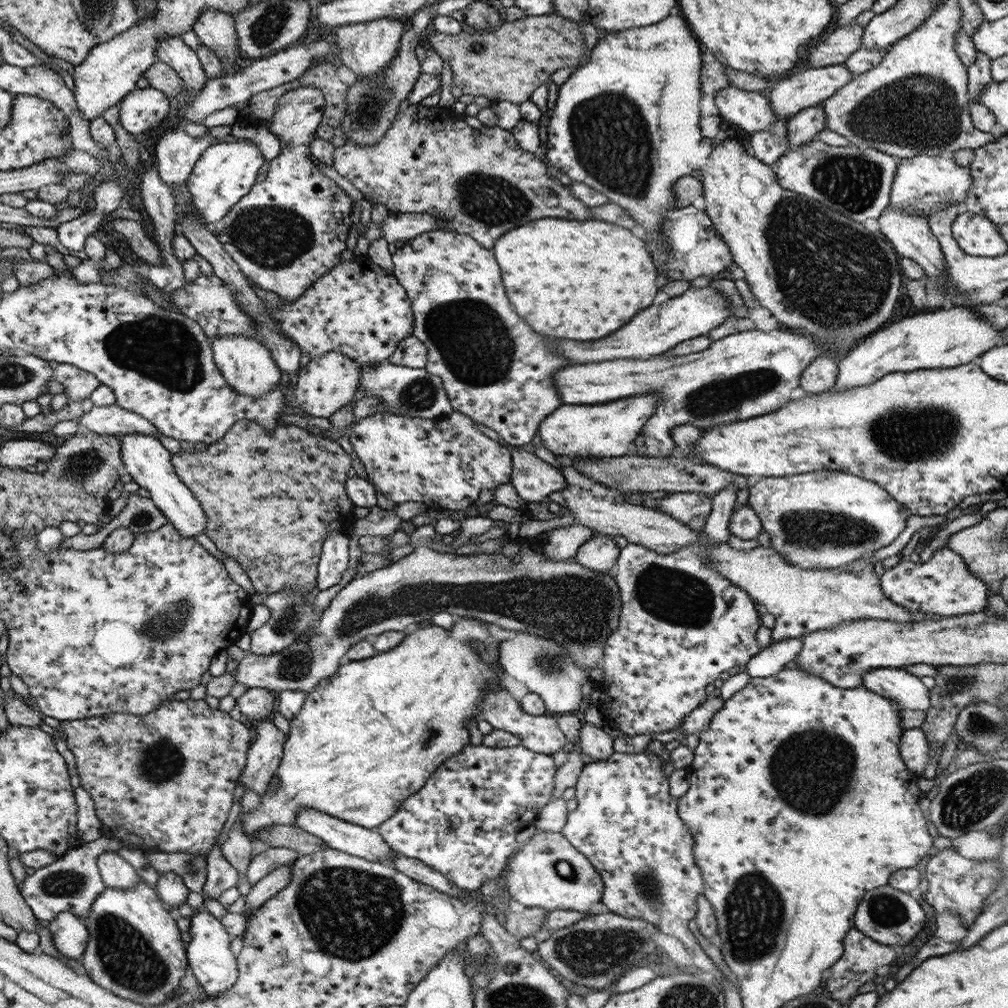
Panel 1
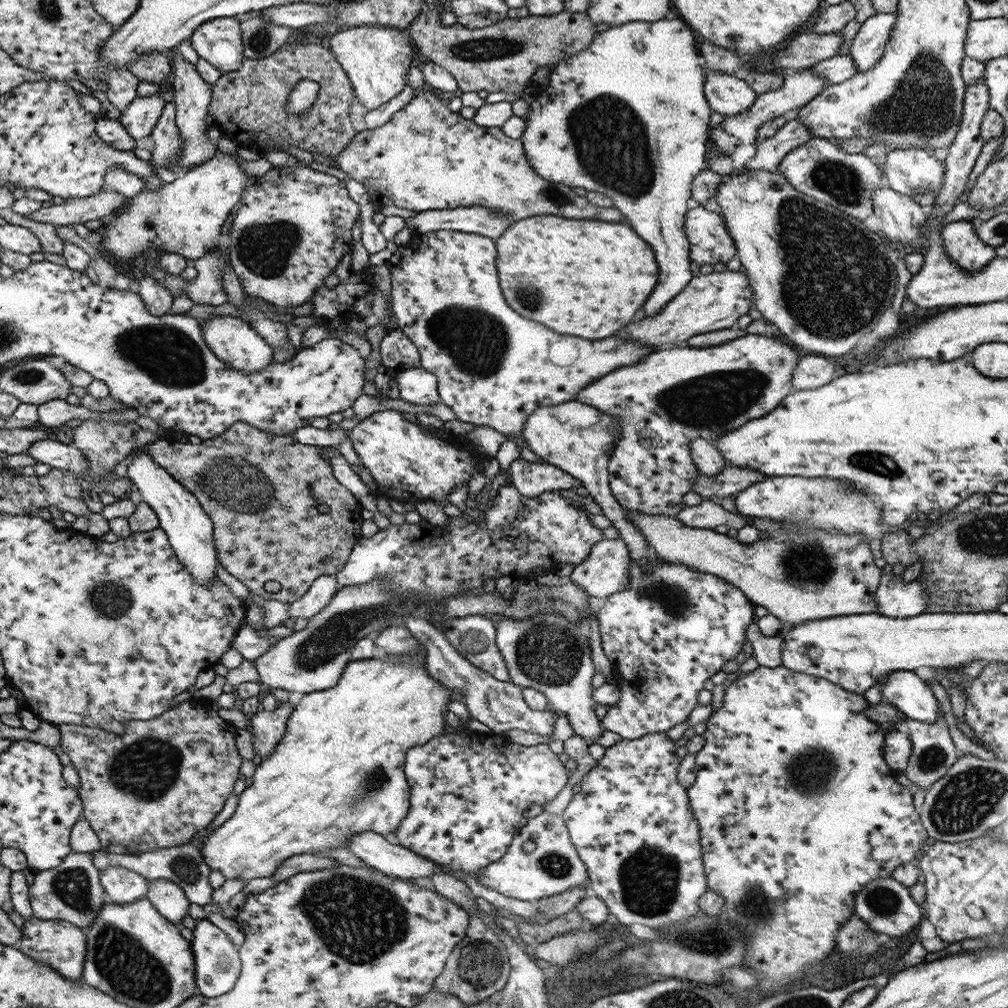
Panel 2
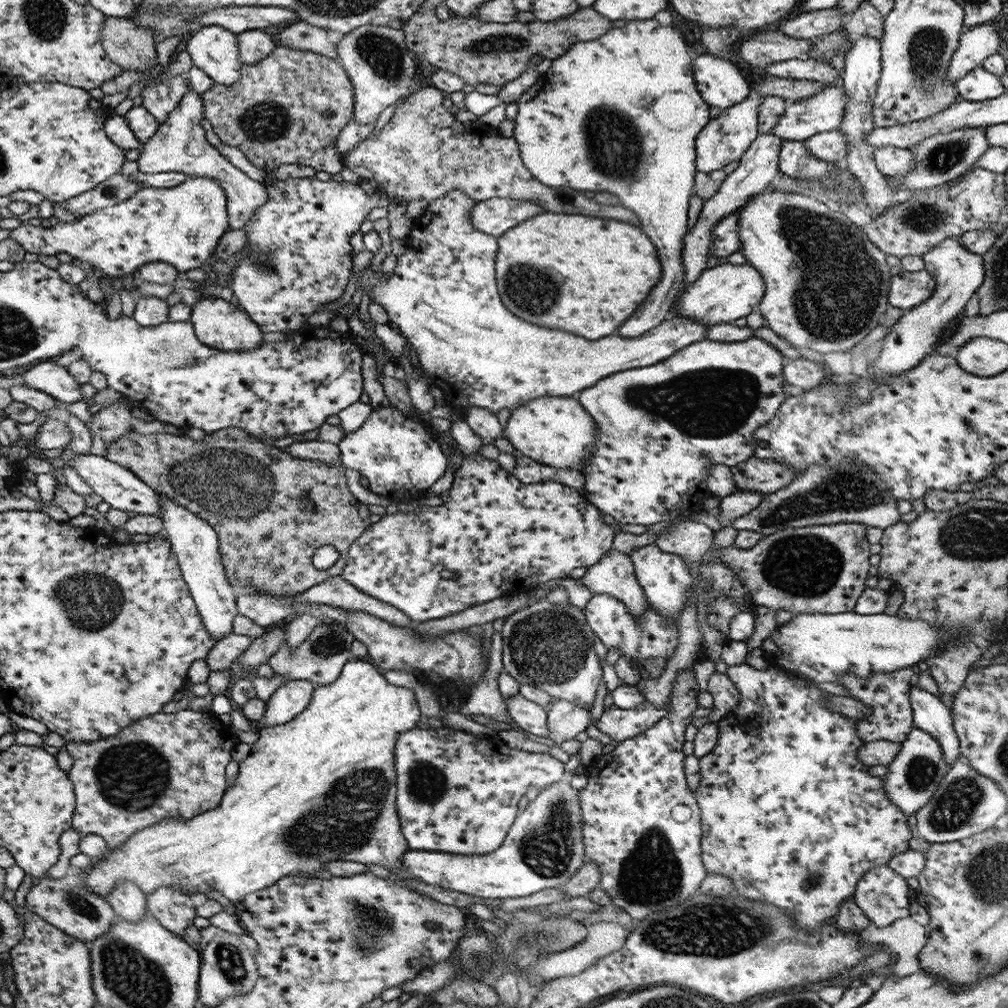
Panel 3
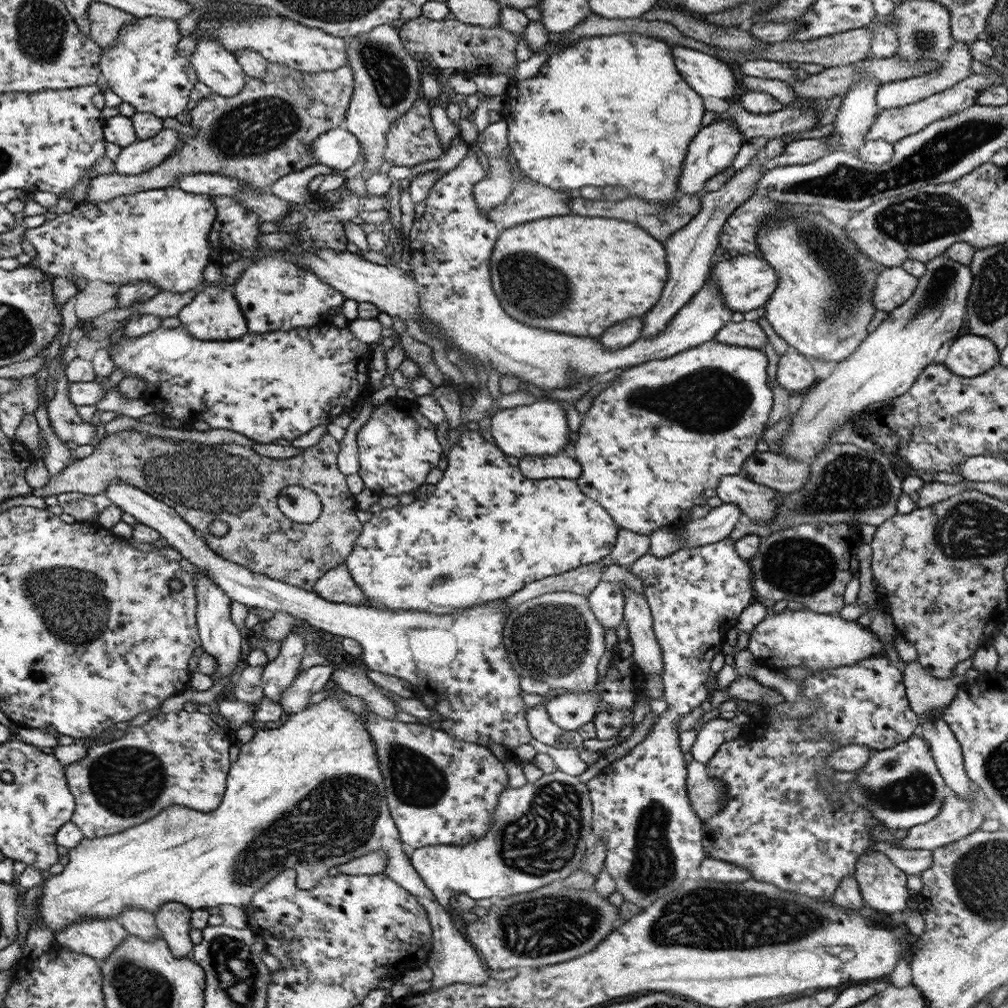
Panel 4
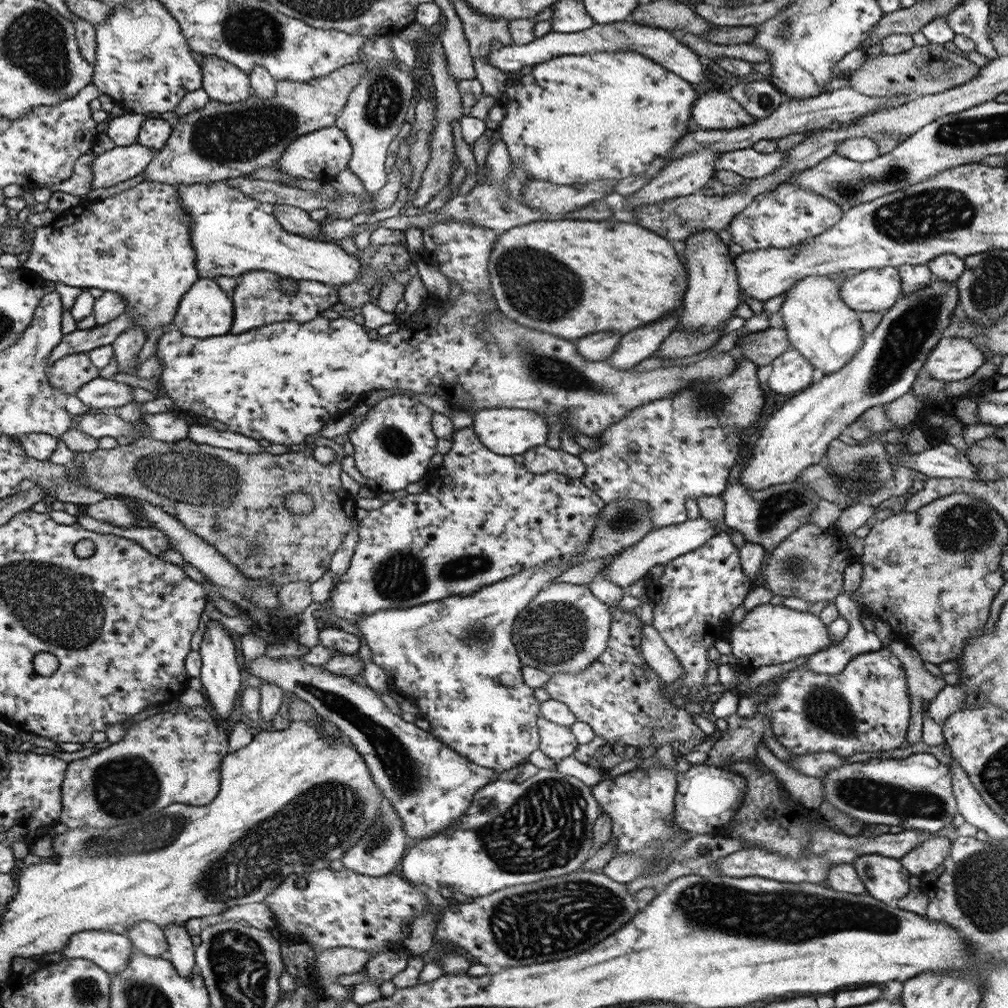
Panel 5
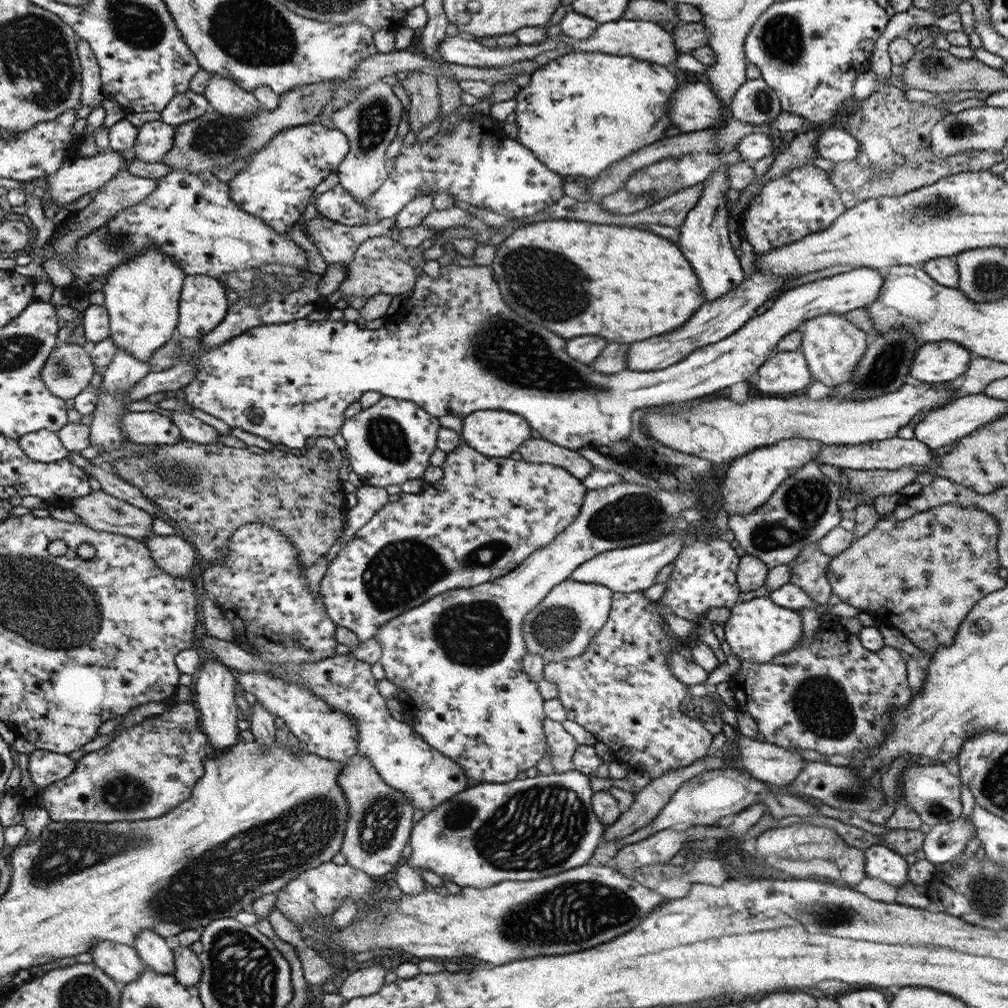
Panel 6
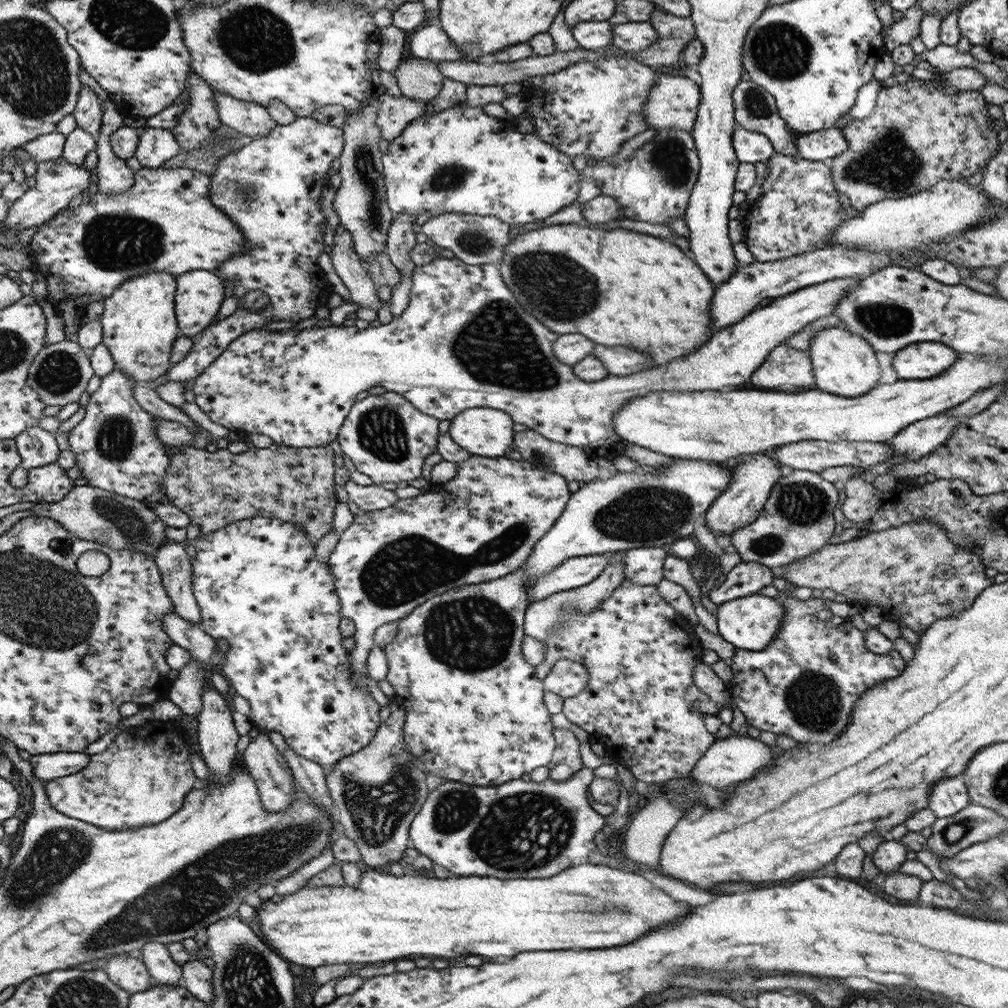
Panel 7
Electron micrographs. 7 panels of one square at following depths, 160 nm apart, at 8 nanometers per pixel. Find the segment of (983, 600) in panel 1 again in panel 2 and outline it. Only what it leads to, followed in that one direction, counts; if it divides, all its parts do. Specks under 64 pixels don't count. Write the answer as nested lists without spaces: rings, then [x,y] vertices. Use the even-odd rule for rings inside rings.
[[[882,574],[874,599],[877,612],[889,617],[916,616],[929,608],[927,588],[918,579],[905,583],[903,574]]]

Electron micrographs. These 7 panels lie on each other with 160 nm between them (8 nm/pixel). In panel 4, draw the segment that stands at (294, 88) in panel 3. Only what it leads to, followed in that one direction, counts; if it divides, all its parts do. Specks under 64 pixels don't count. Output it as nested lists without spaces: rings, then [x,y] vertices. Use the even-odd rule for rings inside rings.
[[[268,62],[264,78],[247,77],[246,84],[238,95],[227,97],[211,92],[205,99],[199,100],[190,111],[189,123],[198,130],[198,134],[194,137],[183,135],[183,142],[177,146],[170,158],[158,167],[134,176],[110,173],[94,177],[89,182],[84,203],[108,202],[117,196],[177,186],[177,180],[182,175],[194,173],[222,175],[250,183],[255,187],[270,187],[287,174],[300,172],[317,164],[311,153],[312,143],[325,132],[343,125],[354,94],[354,86],[354,71],[349,66],[305,73],[280,63]],[[316,99],[318,99],[318,112],[312,116],[308,112],[308,104]]]

